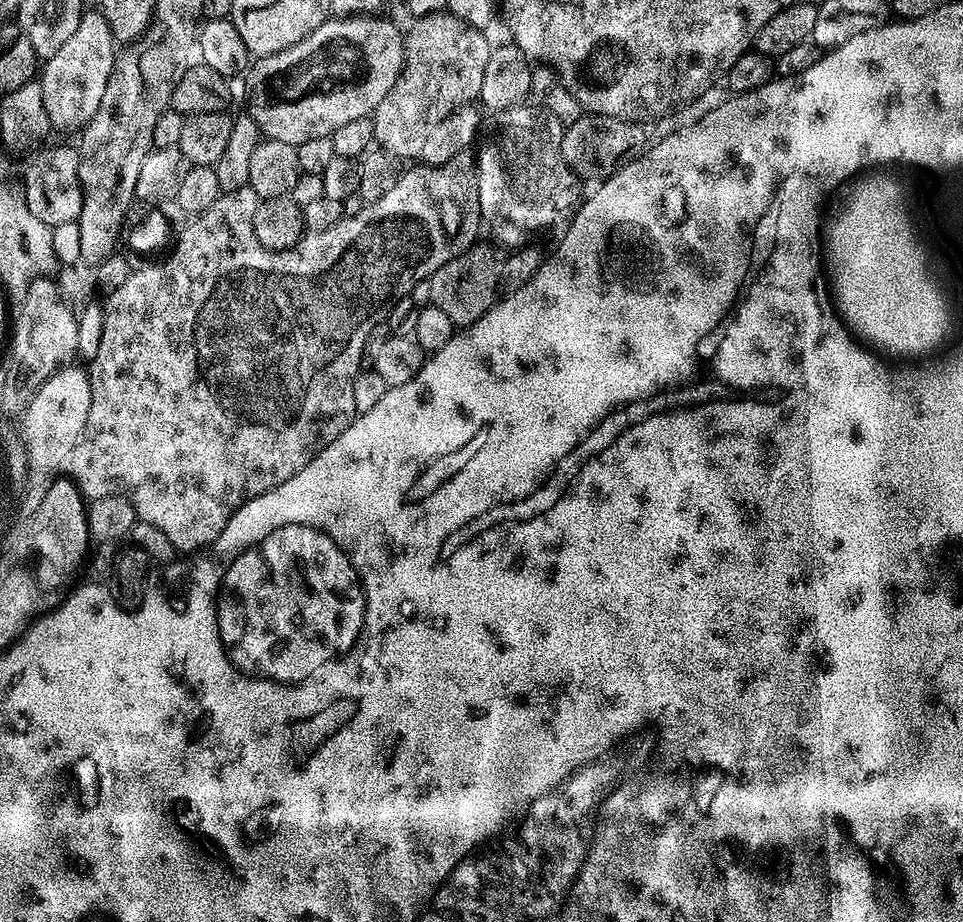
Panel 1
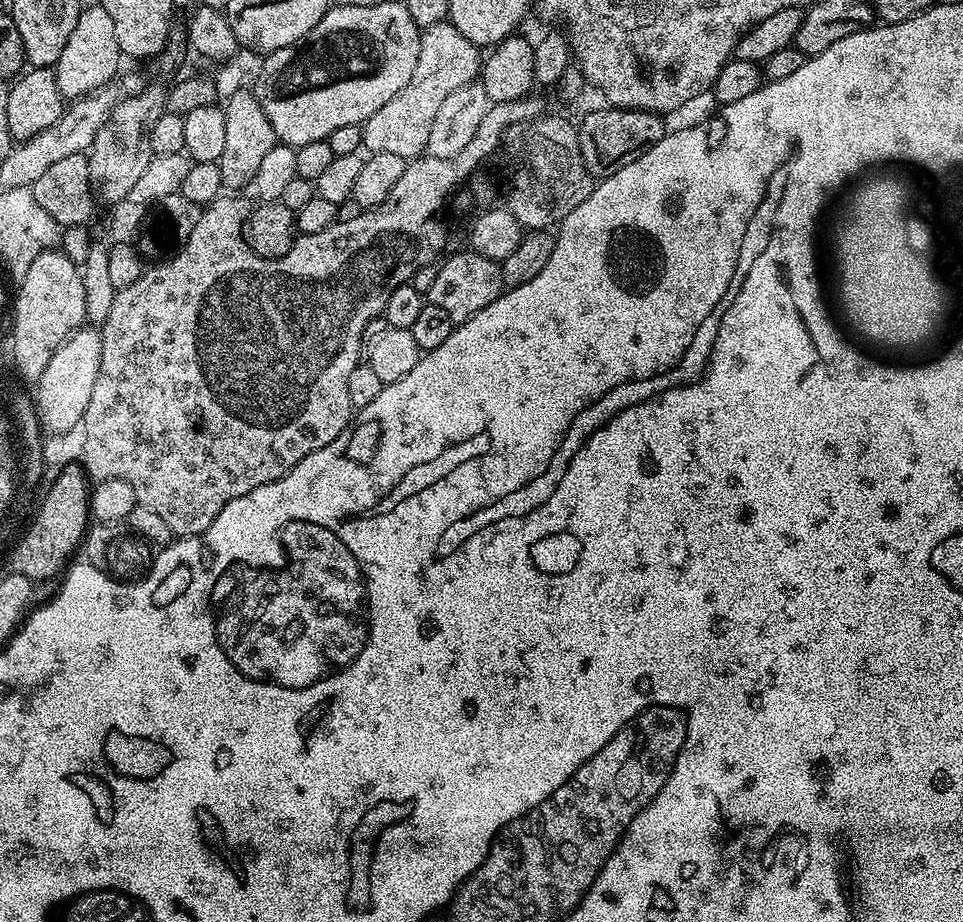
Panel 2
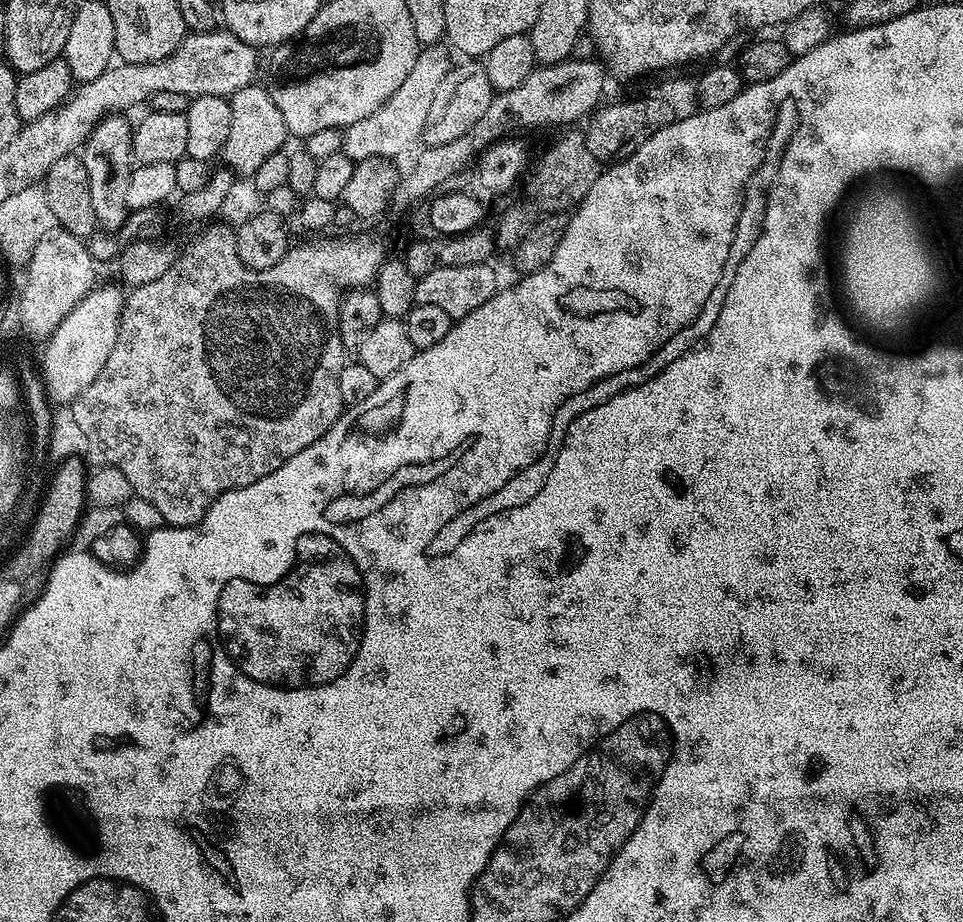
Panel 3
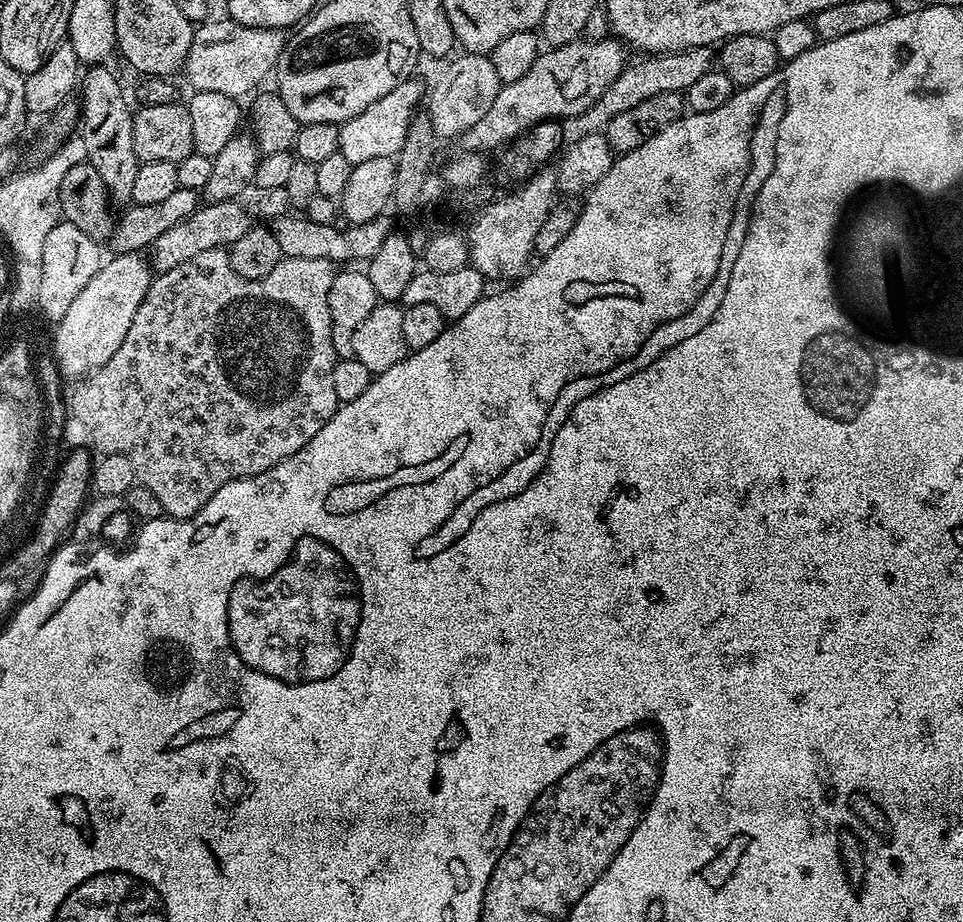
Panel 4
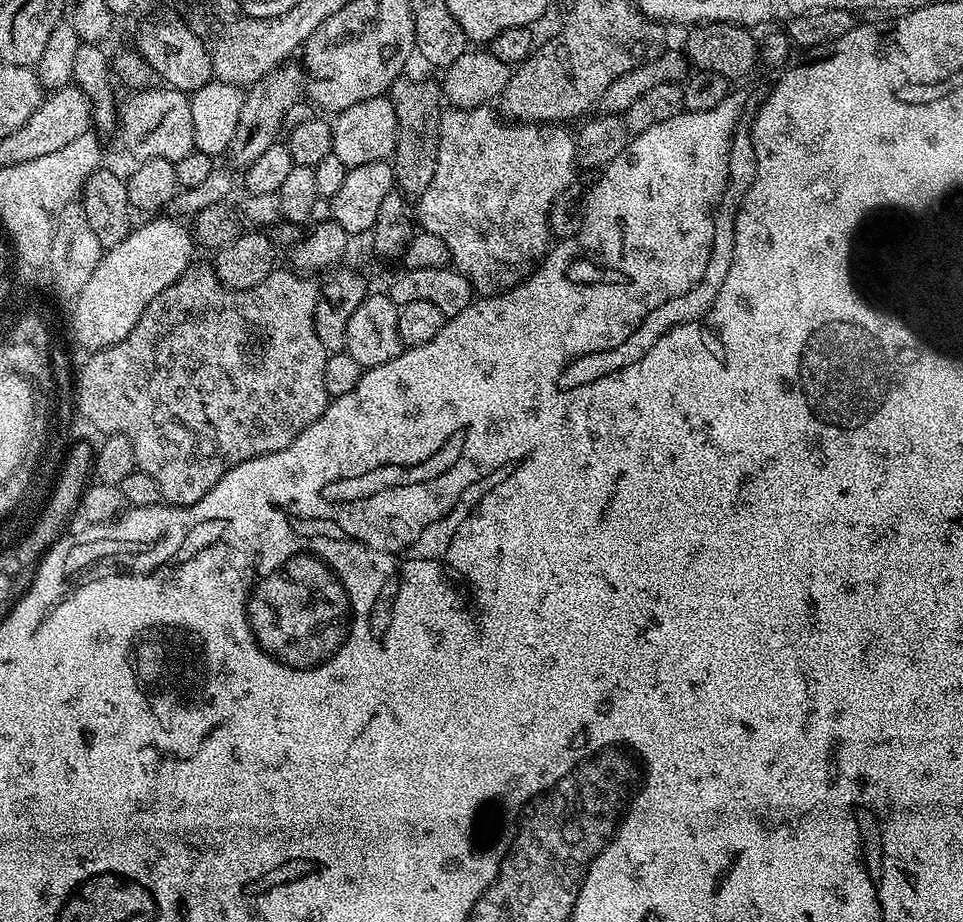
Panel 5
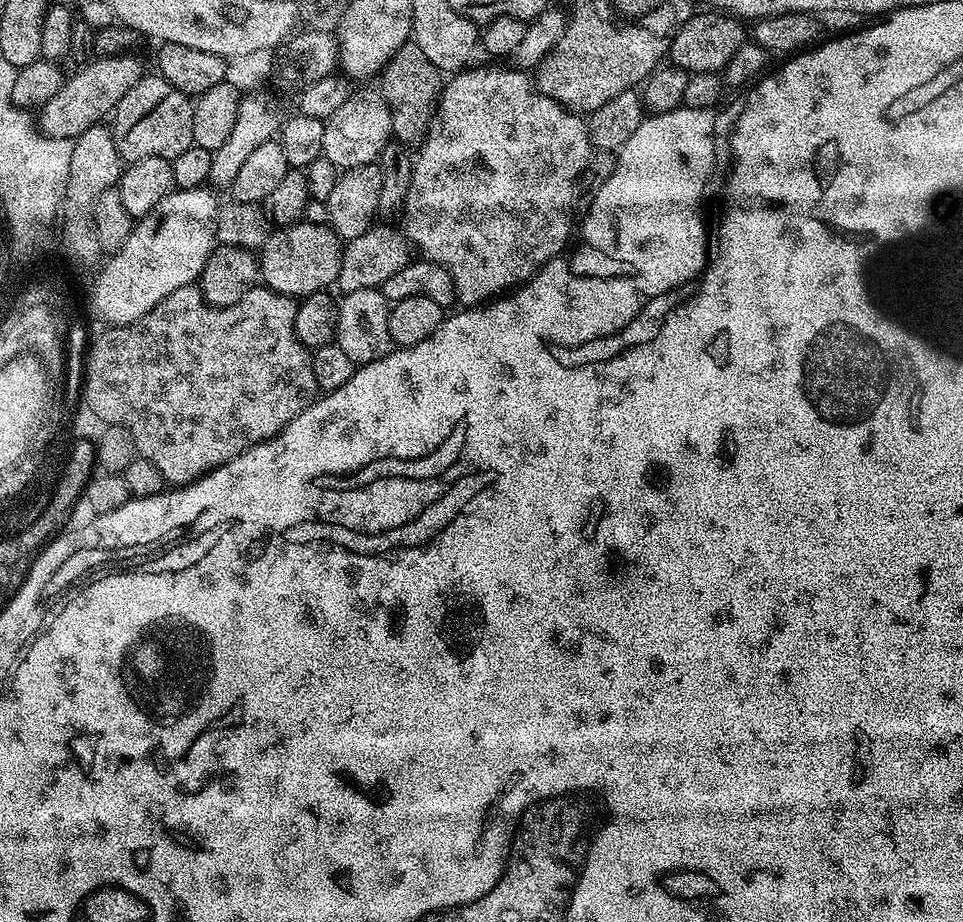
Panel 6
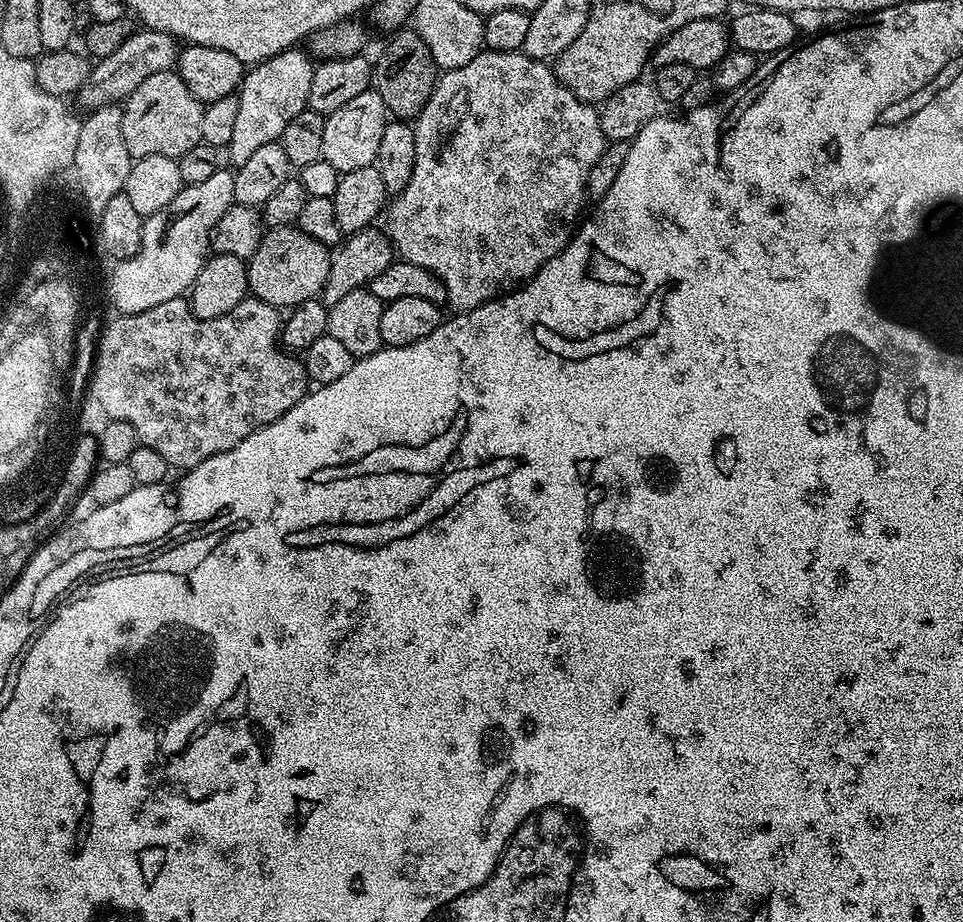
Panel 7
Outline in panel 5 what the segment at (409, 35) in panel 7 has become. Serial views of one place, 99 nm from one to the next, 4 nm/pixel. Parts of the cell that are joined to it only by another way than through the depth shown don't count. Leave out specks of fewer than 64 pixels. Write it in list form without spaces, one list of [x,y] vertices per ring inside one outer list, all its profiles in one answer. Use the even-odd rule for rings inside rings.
[[[401,78],[392,85],[390,99],[396,119],[396,150],[390,160],[395,176],[395,187],[405,198],[418,198],[426,194],[426,186],[438,170],[438,142],[442,115],[441,85],[435,80],[408,80]]]

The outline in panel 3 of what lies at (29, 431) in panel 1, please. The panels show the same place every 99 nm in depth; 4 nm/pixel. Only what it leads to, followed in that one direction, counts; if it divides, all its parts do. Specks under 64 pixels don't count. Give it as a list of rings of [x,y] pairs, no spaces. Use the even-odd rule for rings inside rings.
[[[93,287],[88,296],[66,314],[62,327],[54,330],[50,347],[43,352],[43,359],[39,362],[44,389],[53,405],[63,406],[78,398],[78,394],[98,378],[102,366],[106,366],[106,358],[110,358],[110,350],[114,350],[125,293],[116,288],[100,287]]]

